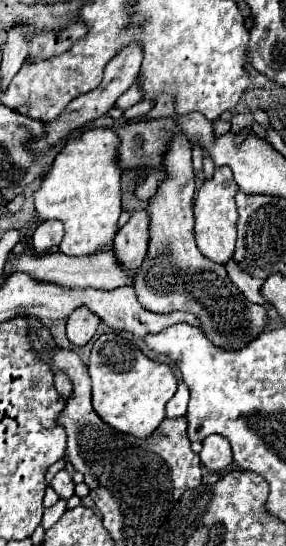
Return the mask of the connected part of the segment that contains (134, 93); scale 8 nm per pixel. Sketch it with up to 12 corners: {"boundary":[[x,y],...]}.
{"boundary":[[140,72],[115,106],[126,110],[141,100]]}

